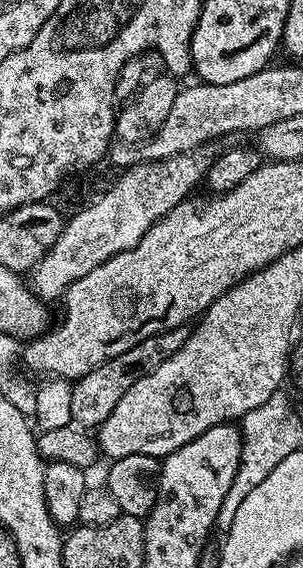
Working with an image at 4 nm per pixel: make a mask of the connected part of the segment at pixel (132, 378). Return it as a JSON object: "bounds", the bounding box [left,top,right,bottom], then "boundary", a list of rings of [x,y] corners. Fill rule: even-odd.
{"bounds":[71,325,191,429],"boundary":[[[186,325],[156,333],[145,339],[140,345],[132,345],[132,349],[128,349],[128,353],[120,353],[120,357],[112,357],[112,361],[84,373],[84,377],[73,380],[71,420],[83,429],[101,427],[108,417],[108,413],[112,413],[112,409],[116,409],[120,397],[124,397],[124,393],[128,393],[128,389],[132,389],[132,385],[136,385],[136,381],[140,381],[140,377],[152,373],[152,369],[156,369],[156,365],[164,365],[164,361],[168,361],[168,357],[172,357],[172,353],[176,353],[176,349],[180,349],[180,345],[184,345],[184,341],[190,333],[191,328]]]}

